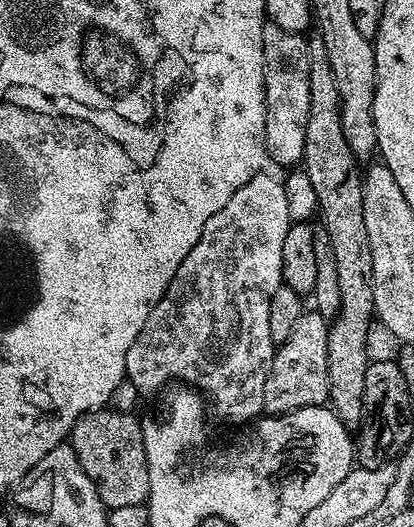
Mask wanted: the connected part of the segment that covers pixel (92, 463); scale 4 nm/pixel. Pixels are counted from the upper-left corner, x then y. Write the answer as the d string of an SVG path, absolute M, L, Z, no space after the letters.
M103 408L94 410L79 418L73 430L68 435L69 445L73 446L88 480L96 484L96 492L100 500L105 504L107 511L116 508L128 508L131 504L143 505L150 497L150 485L148 484L148 460L144 452L144 436L142 435L143 423L137 422L130 414L122 410L110 410Z

